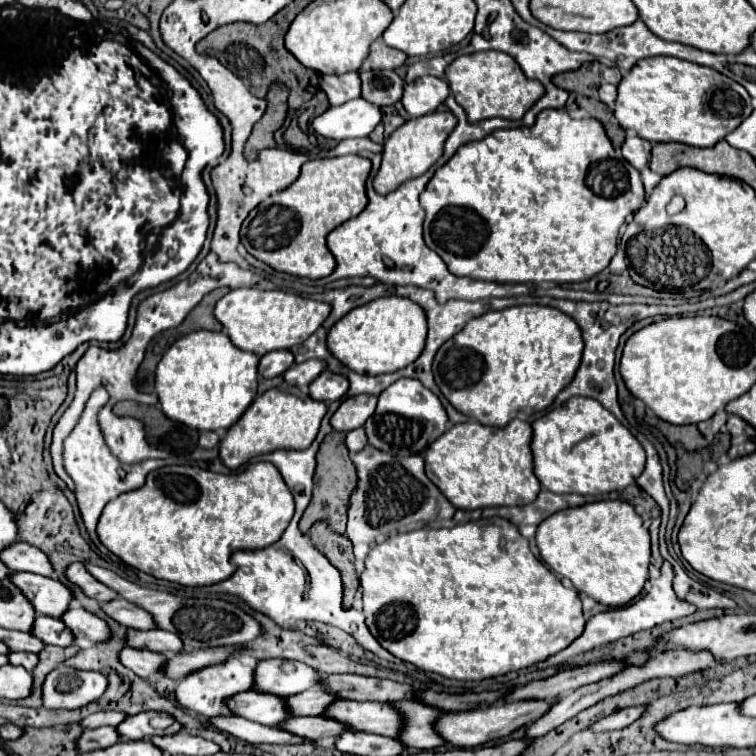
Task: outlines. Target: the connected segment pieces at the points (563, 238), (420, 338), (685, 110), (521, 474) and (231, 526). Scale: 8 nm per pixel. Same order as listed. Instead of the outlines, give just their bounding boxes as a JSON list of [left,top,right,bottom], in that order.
[[420,110,644,282],[326,296,426,376],[614,56,752,148],[424,418,540,508],[96,462,294,588]]

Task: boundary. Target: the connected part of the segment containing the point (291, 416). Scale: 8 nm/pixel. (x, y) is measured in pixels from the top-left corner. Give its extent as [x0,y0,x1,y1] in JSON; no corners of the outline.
[220,388,326,470]

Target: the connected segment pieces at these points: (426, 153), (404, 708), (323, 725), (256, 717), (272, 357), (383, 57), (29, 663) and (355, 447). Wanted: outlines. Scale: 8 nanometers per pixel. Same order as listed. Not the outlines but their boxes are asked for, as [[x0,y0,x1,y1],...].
[[374,110,456,194],[394,700,444,750],[276,716,348,742],[228,690,290,726],[258,350,294,378],[360,38,406,70],[8,652,38,672],[346,428,366,454]]

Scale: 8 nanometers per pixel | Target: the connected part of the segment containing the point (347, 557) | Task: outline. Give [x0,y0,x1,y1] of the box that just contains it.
[308,522,360,608]

